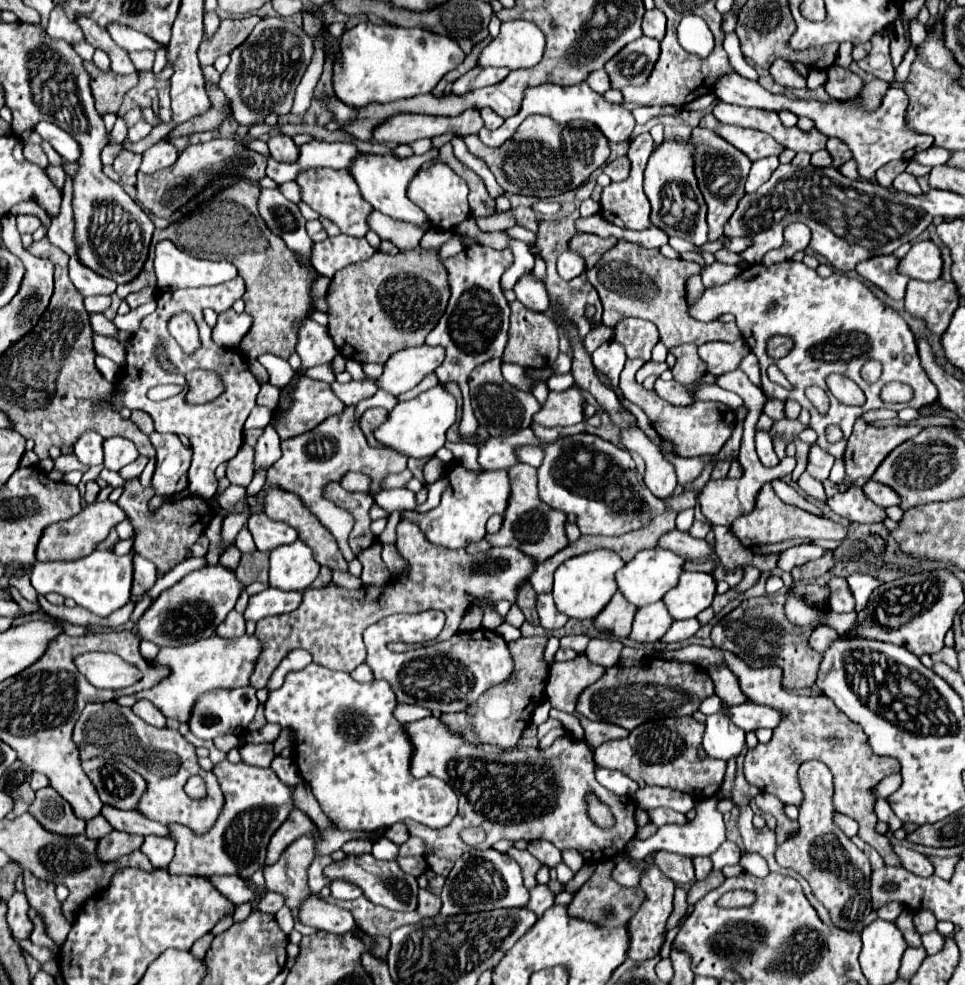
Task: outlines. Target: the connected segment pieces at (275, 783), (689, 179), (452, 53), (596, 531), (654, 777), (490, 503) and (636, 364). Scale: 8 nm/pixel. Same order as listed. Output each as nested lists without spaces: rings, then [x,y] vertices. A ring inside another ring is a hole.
[[[227,759],[217,763],[213,773],[217,775],[225,797],[221,815],[217,817],[217,823],[201,835],[189,831],[189,827],[181,827],[179,823],[169,825],[175,841],[175,857],[169,863],[169,871],[175,875],[237,875],[249,879],[257,869],[265,867],[269,839],[295,807],[295,787],[285,785],[273,769],[229,763]]]
[[[663,141],[663,145],[657,147],[649,157],[645,169],[645,195],[651,203],[651,223],[655,227],[663,229],[669,237],[679,235],[693,245],[703,245],[707,241],[707,205],[693,175],[691,151],[693,147],[687,141]]]
[[[359,23],[341,37],[341,51],[333,63],[333,89],[343,103],[353,107],[415,97],[429,93],[463,57],[465,53],[453,39],[431,31]]]
[[[593,433],[565,435],[557,447],[545,445],[545,459],[537,469],[539,497],[553,509],[573,513],[583,535],[623,535],[647,527],[661,511],[685,511],[695,507],[693,491],[683,491],[671,499],[655,497],[643,483],[629,451]]]
[[[669,717],[647,721],[631,731],[625,739],[607,741],[595,749],[595,763],[605,769],[617,769],[631,777],[633,781],[643,781],[645,785],[659,785],[693,795],[693,799],[713,797],[723,783],[725,761],[713,757],[699,757],[701,737],[705,725],[693,717]]]
[[[455,465],[451,471],[451,485],[445,489],[441,503],[427,511],[403,511],[401,519],[417,523],[429,543],[445,549],[465,549],[469,543],[481,541],[485,537],[485,523],[491,515],[503,513],[509,501],[509,475],[506,470],[483,471],[473,473],[461,465]]]
[[[629,359],[625,363],[625,369],[621,373],[621,389],[625,393],[625,397],[629,401],[633,401],[635,405],[639,405],[649,421],[651,427],[663,437],[675,443],[677,453],[681,457],[695,457],[695,455],[715,455],[723,443],[729,439],[733,427],[735,427],[735,413],[733,409],[729,409],[727,405],[719,403],[719,401],[699,401],[699,403],[691,403],[685,407],[675,407],[665,403],[655,391],[647,391],[643,389],[643,385],[639,385],[635,381],[635,373],[641,367],[641,361],[637,359]]]

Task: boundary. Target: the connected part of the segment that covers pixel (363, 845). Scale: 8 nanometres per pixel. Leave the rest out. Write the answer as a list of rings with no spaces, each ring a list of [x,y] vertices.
[[[351,839],[351,841],[347,841],[341,849],[345,853],[353,853],[353,855],[369,853],[369,851],[371,851],[371,841],[363,841],[363,839]]]

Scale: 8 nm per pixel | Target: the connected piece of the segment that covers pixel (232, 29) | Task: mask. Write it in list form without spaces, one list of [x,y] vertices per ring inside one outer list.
[[[257,15],[243,19],[223,19],[219,31],[199,47],[201,65],[209,65],[219,55],[231,53],[235,47],[239,47],[249,37],[249,33],[257,23],[259,23]]]

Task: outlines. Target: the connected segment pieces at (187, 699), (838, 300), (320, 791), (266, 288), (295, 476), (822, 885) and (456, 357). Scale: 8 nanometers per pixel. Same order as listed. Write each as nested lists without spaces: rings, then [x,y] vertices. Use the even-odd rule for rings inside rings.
[[[211,635],[207,639],[199,639],[197,643],[183,647],[165,647],[155,657],[155,663],[161,667],[169,667],[169,675],[157,683],[157,687],[139,691],[135,695],[119,697],[117,703],[131,707],[139,699],[149,699],[157,709],[163,711],[167,719],[175,719],[179,723],[189,721],[189,711],[193,711],[193,703],[205,693],[215,689],[233,689],[249,685],[249,675],[253,673],[255,661],[259,657],[261,645],[255,635],[243,635],[239,639],[223,639],[219,635]]]
[[[783,261],[771,267],[765,267],[761,263],[749,265],[729,283],[705,289],[703,297],[693,307],[689,307],[689,311],[699,321],[713,321],[721,313],[735,315],[743,341],[759,359],[763,395],[767,399],[779,399],[779,401],[795,399],[803,409],[811,411],[809,427],[817,433],[817,445],[827,453],[831,453],[835,459],[843,457],[845,443],[851,435],[853,423],[865,411],[879,409],[879,407],[899,411],[907,405],[913,409],[919,409],[923,405],[931,405],[937,401],[937,387],[933,387],[933,381],[925,375],[925,369],[921,367],[921,361],[917,355],[917,343],[905,319],[895,309],[881,303],[861,281],[851,279],[843,273],[833,273],[831,277],[821,279],[815,269],[809,269],[807,265],[797,261]],[[775,335],[789,337],[793,341],[793,349],[785,355],[785,359],[773,359],[767,355],[767,349],[765,349],[767,341]],[[871,357],[883,363],[883,377],[877,383],[867,385],[859,377],[859,369]],[[773,363],[793,385],[793,391],[769,381],[767,367]],[[831,373],[841,373],[853,379],[867,397],[865,405],[845,407],[835,397],[831,397],[825,385],[825,379]],[[891,381],[909,385],[913,389],[913,399],[909,403],[885,403],[881,399],[881,389]],[[809,385],[819,385],[829,395],[831,407],[827,417],[821,417],[815,411],[815,407],[811,409],[811,401],[805,397],[805,389]],[[827,425],[839,425],[843,429],[843,439],[839,443],[829,443],[825,439]]]
[[[311,663],[309,667],[289,673],[285,683],[269,693],[265,703],[265,717],[269,723],[279,723],[295,733],[295,763],[319,801],[323,813],[341,831],[373,831],[377,827],[391,827],[403,819],[413,819],[421,825],[439,829],[445,827],[457,815],[457,793],[441,779],[415,779],[409,773],[411,743],[401,723],[393,717],[397,699],[393,689],[385,681],[357,683],[349,673],[333,671]],[[347,717],[359,717],[365,721],[357,735],[349,735],[343,725]]]
[[[243,179],[227,187],[225,191],[217,193],[207,205],[199,207],[183,221],[171,223],[167,229],[157,229],[153,233],[149,259],[145,261],[141,275],[137,275],[137,279],[129,283],[117,285],[117,295],[125,299],[125,295],[129,293],[149,287],[151,253],[153,247],[163,239],[171,239],[173,243],[177,243],[181,251],[197,259],[217,259],[217,255],[221,255],[221,259],[231,261],[239,269],[239,275],[245,279],[247,285],[243,301],[245,301],[245,313],[253,317],[253,327],[241,341],[243,353],[251,359],[257,359],[259,355],[265,353],[289,359],[289,355],[295,351],[299,321],[309,309],[311,275],[305,267],[297,263],[295,255],[285,247],[283,239],[273,235],[269,227],[265,227],[265,221],[257,215],[257,195],[259,185]]]
[[[345,407],[345,411],[341,415],[329,417],[327,421],[323,421],[309,433],[285,439],[281,443],[281,451],[283,451],[281,459],[277,463],[273,463],[273,467],[269,467],[267,483],[273,483],[273,485],[283,487],[285,491],[297,493],[307,503],[307,507],[321,519],[321,523],[335,535],[345,561],[353,561],[355,555],[347,545],[349,531],[353,529],[353,517],[335,505],[321,505],[323,487],[329,481],[339,481],[343,477],[343,473],[355,471],[355,473],[365,473],[371,479],[369,493],[377,495],[381,491],[381,481],[385,481],[387,475],[401,473],[407,467],[407,457],[399,455],[397,451],[391,451],[391,449],[369,447],[359,425],[353,419],[353,407]]]
[[[805,761],[799,767],[799,783],[803,791],[803,803],[799,813],[801,833],[795,839],[785,841],[783,845],[777,847],[775,853],[777,863],[781,867],[795,869],[809,881],[813,895],[825,905],[835,927],[843,931],[861,933],[865,927],[863,917],[873,911],[869,897],[869,877],[871,877],[869,859],[831,821],[833,781],[831,781],[831,771],[825,767],[825,763]]]
[[[483,245],[465,247],[459,255],[447,259],[445,269],[449,275],[451,299],[445,315],[439,319],[439,323],[425,340],[427,345],[439,345],[445,349],[445,361],[435,369],[435,375],[439,383],[447,383],[447,381],[459,383],[463,391],[463,415],[459,421],[459,435],[463,441],[473,439],[477,447],[481,447],[481,443],[485,441],[477,439],[479,423],[471,409],[467,377],[477,365],[503,355],[503,349],[507,343],[507,329],[509,329],[509,305],[499,285],[499,279],[505,273],[505,269],[511,267],[511,263],[513,263],[513,255],[509,249],[497,251]]]

